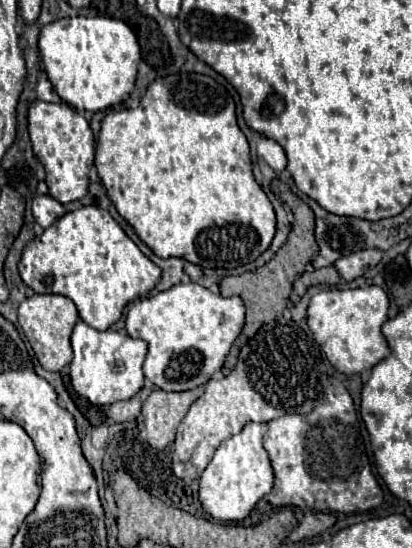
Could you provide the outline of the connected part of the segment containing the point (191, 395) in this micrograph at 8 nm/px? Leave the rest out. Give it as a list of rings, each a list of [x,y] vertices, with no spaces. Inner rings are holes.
[[[155,388],[143,402],[143,440],[155,450],[165,450],[173,444],[177,426],[187,414],[189,406],[203,394],[203,388],[193,388],[187,392],[165,392]]]

